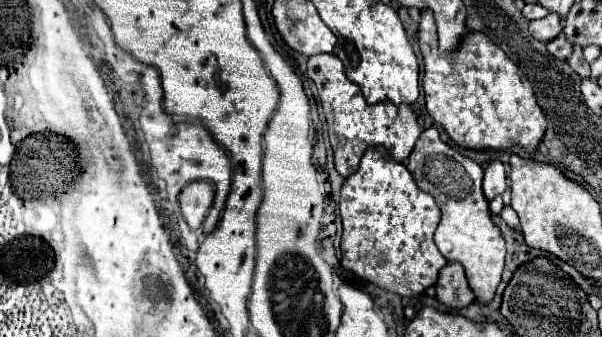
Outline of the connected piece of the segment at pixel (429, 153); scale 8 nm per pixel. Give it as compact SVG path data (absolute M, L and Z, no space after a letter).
M436 127L422 131L406 165L414 175L416 185L430 193L438 201L438 207L442 211L440 225L434 233L436 247L448 261L462 263L468 283L480 303L492 301L504 269L506 243L500 229L492 223L488 201L482 193L482 167L456 149L448 147L440 139Z

